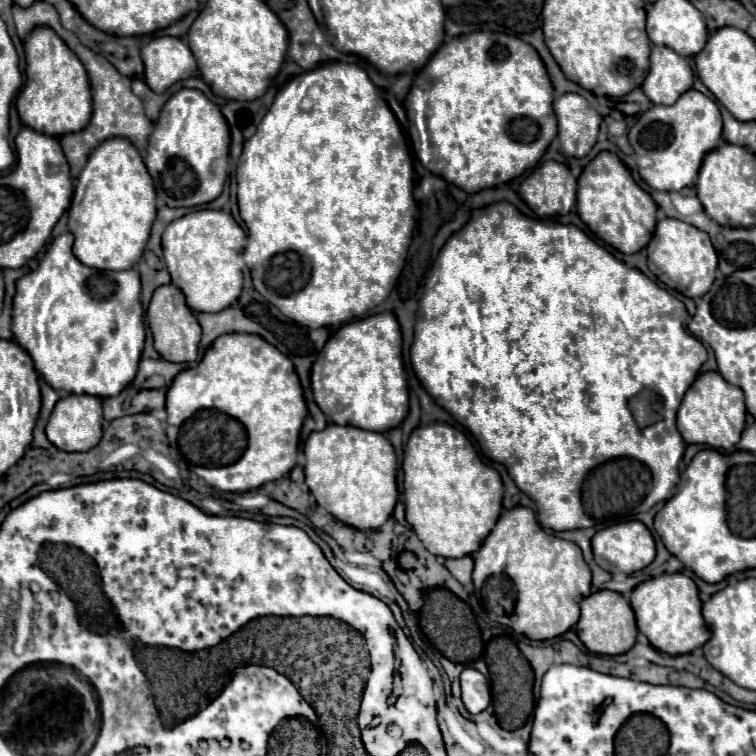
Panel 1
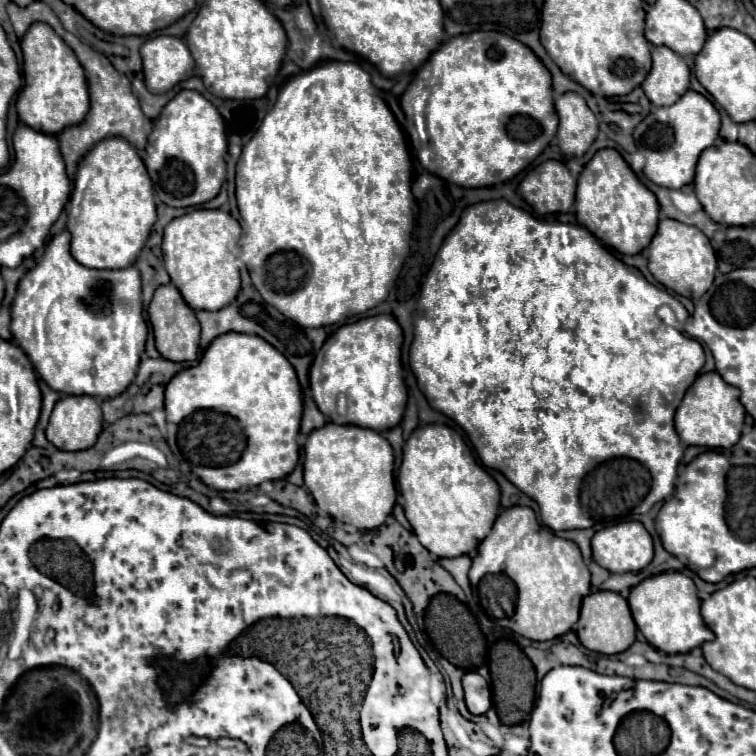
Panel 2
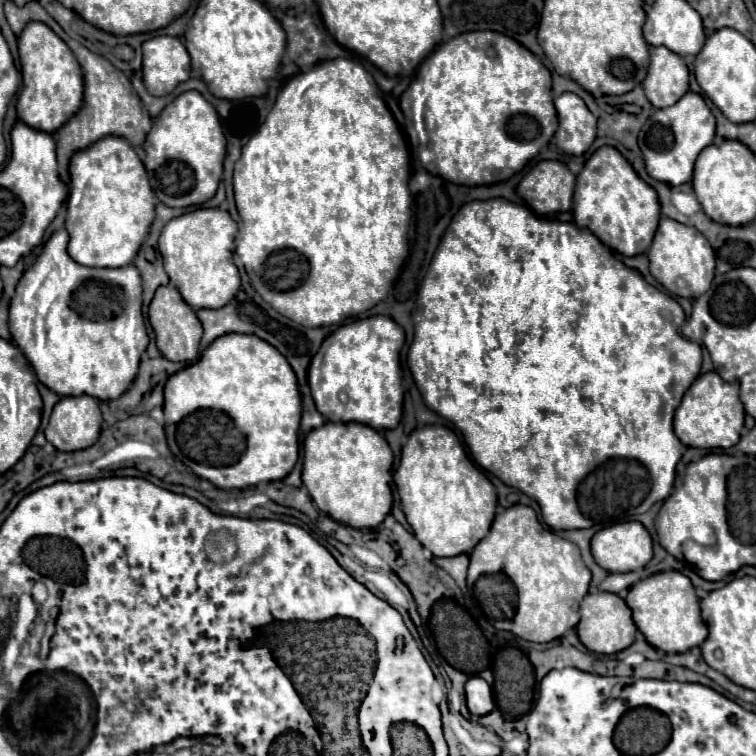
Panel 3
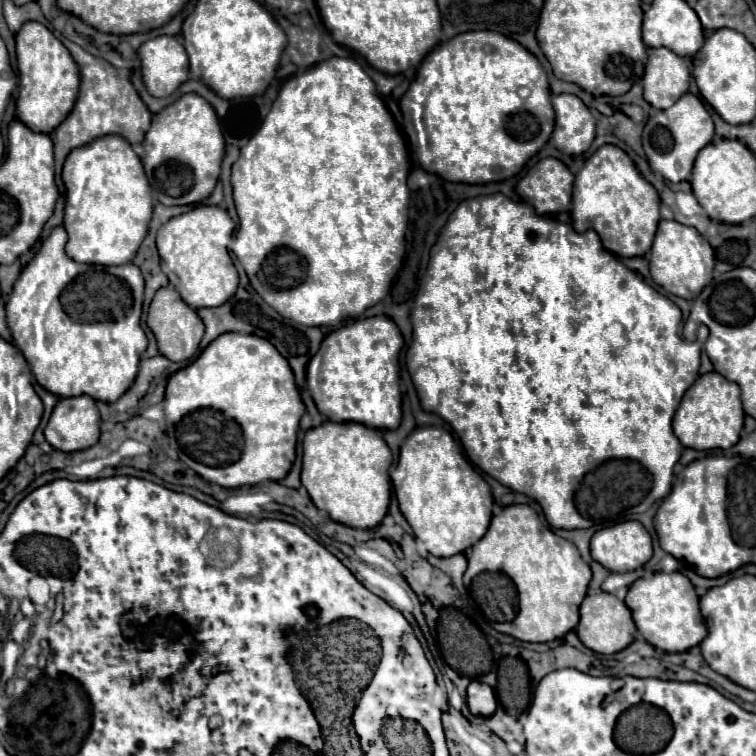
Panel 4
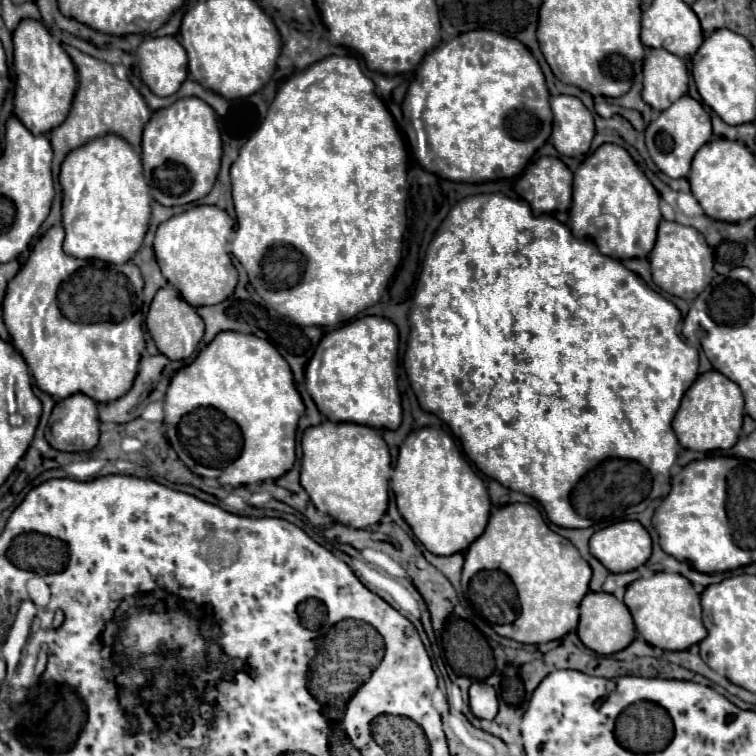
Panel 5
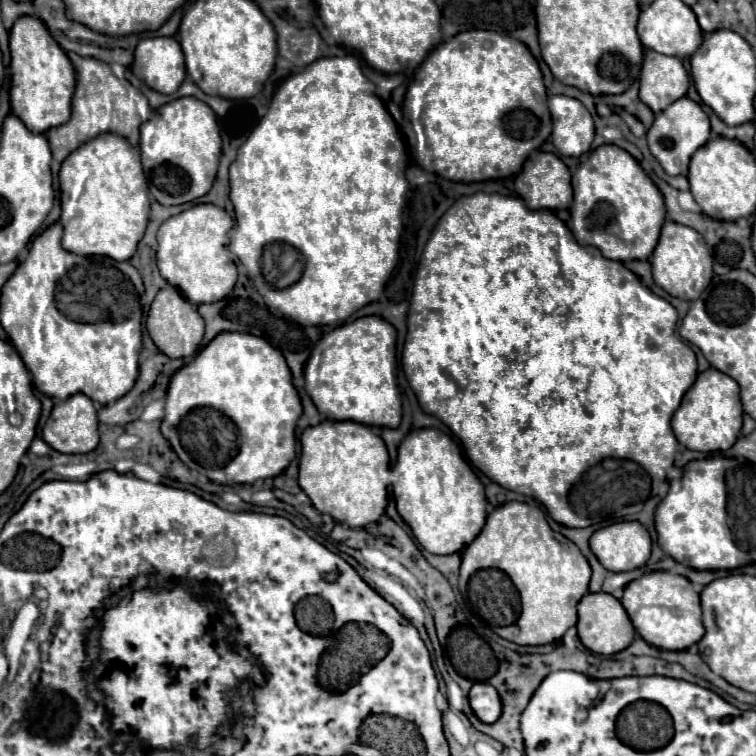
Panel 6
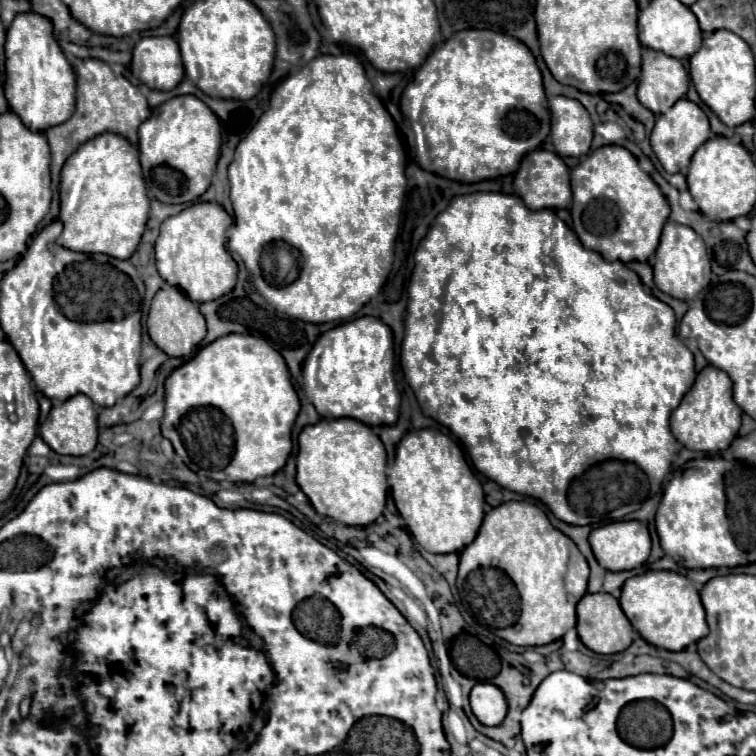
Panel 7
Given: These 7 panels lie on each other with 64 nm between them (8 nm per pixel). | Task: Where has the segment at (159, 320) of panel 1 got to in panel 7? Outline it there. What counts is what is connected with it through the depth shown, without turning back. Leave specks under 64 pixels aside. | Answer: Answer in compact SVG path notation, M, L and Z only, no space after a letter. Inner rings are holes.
M164 284L156 292L146 324L148 324L148 334L152 342L168 356L192 356L198 350L200 340L206 336L206 320L200 314L198 304L188 300L188 296L182 294L180 288L170 284Z

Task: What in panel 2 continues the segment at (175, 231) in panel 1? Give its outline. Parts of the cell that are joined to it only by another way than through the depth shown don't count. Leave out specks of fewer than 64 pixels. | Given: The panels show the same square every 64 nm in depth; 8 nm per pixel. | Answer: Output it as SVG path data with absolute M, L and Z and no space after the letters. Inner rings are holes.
M229 200L217 209L206 209L199 206L194 212L184 214L180 218L174 218L164 228L164 266L172 278L172 284L180 290L184 300L192 310L220 310L228 306L241 289L241 269L246 268L246 262L242 260L242 248L244 248L244 224L240 210L235 214Z

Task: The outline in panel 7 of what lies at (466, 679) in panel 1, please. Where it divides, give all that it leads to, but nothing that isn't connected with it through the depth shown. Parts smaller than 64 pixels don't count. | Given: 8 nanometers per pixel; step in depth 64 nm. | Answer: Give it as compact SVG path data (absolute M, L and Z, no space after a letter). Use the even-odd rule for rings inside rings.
M478 682L472 688L470 706L472 706L474 716L486 726L502 724L502 720L508 712L504 694L500 692L500 688L496 688L494 684L488 684L488 682Z

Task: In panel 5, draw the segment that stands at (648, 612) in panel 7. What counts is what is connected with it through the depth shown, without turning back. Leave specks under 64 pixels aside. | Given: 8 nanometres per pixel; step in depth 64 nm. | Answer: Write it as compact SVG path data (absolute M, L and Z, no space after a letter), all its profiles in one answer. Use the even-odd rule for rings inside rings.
M656 572L650 578L638 578L626 590L624 604L628 606L636 630L644 636L644 640L662 650L684 650L698 644L708 632L702 624L700 596L694 586L682 574Z

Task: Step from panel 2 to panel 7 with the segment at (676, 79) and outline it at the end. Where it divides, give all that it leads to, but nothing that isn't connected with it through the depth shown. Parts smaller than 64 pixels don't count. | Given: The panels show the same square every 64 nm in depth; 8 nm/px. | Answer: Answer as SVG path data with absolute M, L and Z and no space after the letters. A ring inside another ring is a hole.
M642 48L642 74L638 100L656 116L664 114L688 90L688 74L680 60Z

